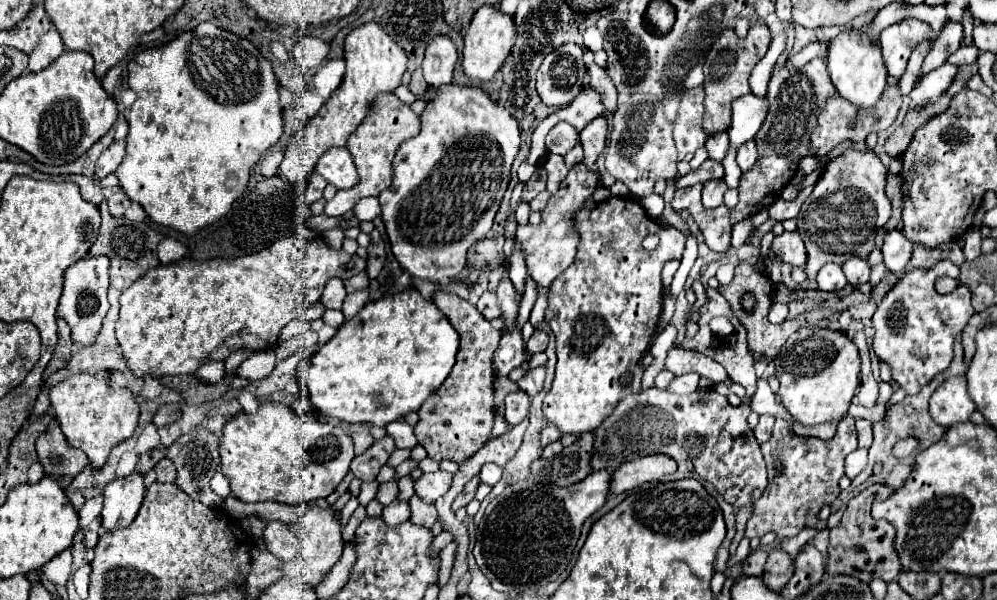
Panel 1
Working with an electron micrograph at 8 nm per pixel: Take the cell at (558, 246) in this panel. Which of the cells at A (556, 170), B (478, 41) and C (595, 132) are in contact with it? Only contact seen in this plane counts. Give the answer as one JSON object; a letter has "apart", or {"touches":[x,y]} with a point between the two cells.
{"A":{"touches":[559,184]},"B":"apart","C":{"touches":[589,169]}}

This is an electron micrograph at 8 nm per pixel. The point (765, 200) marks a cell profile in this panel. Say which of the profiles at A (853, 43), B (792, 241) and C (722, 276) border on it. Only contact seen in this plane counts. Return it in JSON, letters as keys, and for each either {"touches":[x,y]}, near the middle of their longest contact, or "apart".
{"A":{"touches":[830,76]},"B":"apart","C":"apart"}

